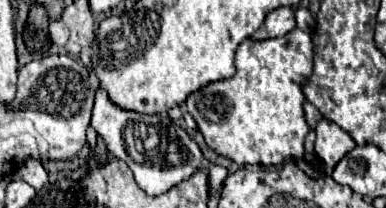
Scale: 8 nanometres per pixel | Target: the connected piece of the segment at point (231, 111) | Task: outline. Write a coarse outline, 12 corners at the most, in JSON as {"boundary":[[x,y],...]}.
{"boundary":[[312,39],[240,43],[186,99],[238,165],[304,157]]}

